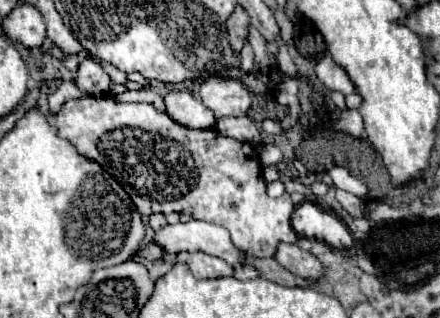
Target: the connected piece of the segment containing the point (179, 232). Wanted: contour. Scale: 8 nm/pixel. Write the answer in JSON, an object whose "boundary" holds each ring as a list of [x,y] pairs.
{"boundary":[[[188,221],[188,223],[166,225],[164,229],[156,231],[154,241],[162,245],[164,251],[170,255],[176,255],[180,251],[202,251],[224,259],[232,267],[244,265],[248,257],[232,243],[230,233],[224,227],[208,221]]]}

